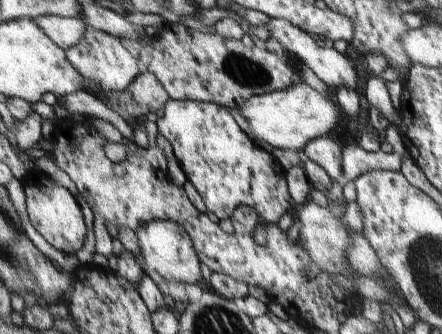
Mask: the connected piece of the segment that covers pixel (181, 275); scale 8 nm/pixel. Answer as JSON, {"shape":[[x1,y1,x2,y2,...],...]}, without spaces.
{"shape":[[145,221,135,227,133,235,139,251,139,263,145,271,155,271,163,279,179,283,197,283,199,279,203,279,199,273,199,257,195,255,191,237,187,235,183,225,171,221]]}

